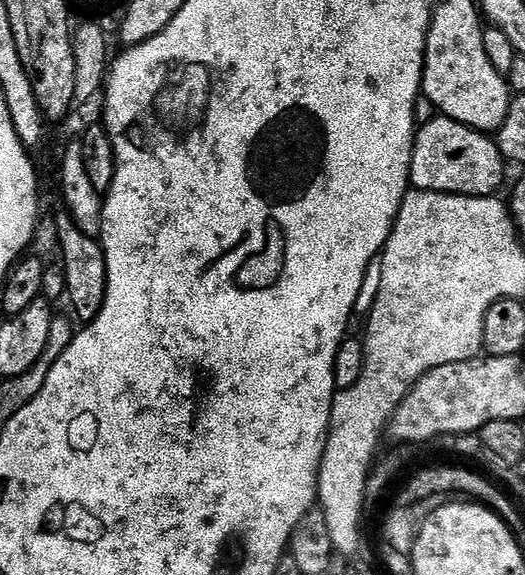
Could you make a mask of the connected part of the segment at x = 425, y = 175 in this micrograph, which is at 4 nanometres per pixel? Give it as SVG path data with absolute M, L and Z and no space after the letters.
M437 115L435 120L419 125L412 147L413 189L422 192L449 192L455 196L496 196L504 180L506 161L491 135L474 130L462 122L454 122L448 116Z

